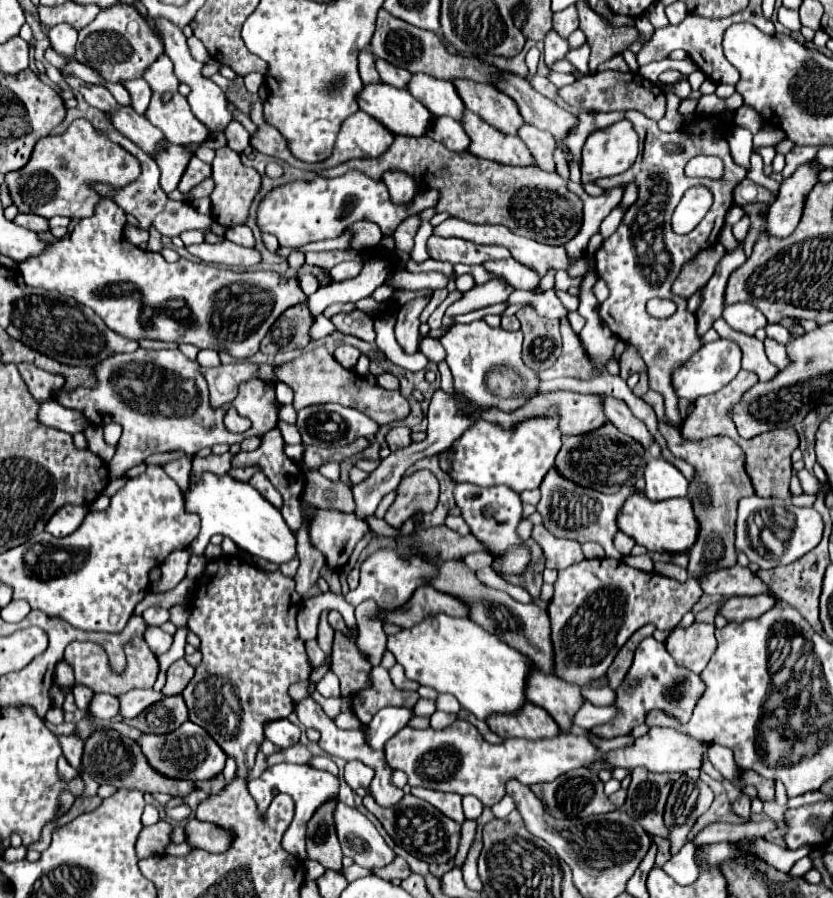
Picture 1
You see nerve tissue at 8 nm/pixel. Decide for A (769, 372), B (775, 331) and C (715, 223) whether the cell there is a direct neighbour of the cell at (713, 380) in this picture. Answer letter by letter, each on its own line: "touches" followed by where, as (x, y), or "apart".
A: touches (738, 346)
B: apart
C: touches (678, 367)

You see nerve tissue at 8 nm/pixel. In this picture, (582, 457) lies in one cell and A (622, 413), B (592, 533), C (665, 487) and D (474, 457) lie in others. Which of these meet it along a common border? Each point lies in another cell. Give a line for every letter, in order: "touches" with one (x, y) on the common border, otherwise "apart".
A: touches (628, 435)
B: touches (588, 487)
C: touches (645, 466)
D: touches (558, 451)

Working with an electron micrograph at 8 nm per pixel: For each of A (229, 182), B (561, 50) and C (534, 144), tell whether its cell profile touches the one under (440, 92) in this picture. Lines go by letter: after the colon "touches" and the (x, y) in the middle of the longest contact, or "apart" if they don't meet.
A: apart
B: apart
C: apart

